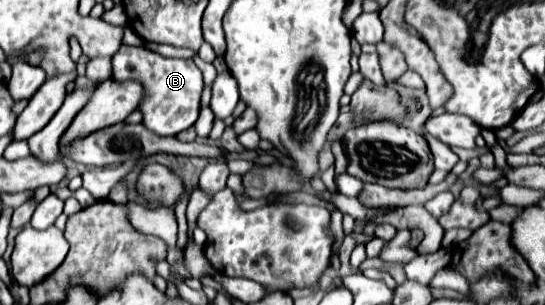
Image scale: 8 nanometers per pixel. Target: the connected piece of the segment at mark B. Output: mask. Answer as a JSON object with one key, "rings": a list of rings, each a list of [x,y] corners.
{"rings":[[[122,45],[112,57],[112,79],[138,81],[144,87],[144,97],[138,105],[142,125],[156,135],[176,135],[194,125],[200,111],[202,73],[192,59],[166,59],[146,47]]]}

